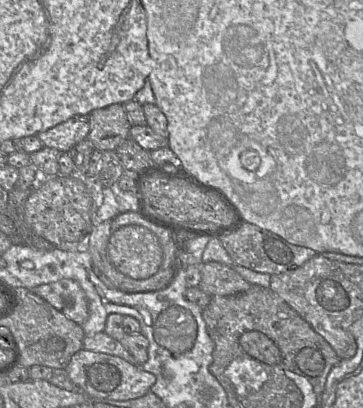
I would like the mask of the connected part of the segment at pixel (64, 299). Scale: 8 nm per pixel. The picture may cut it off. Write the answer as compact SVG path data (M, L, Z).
M61 279L39 285L33 291L77 324L83 325L87 320L89 315L87 297L77 281Z

